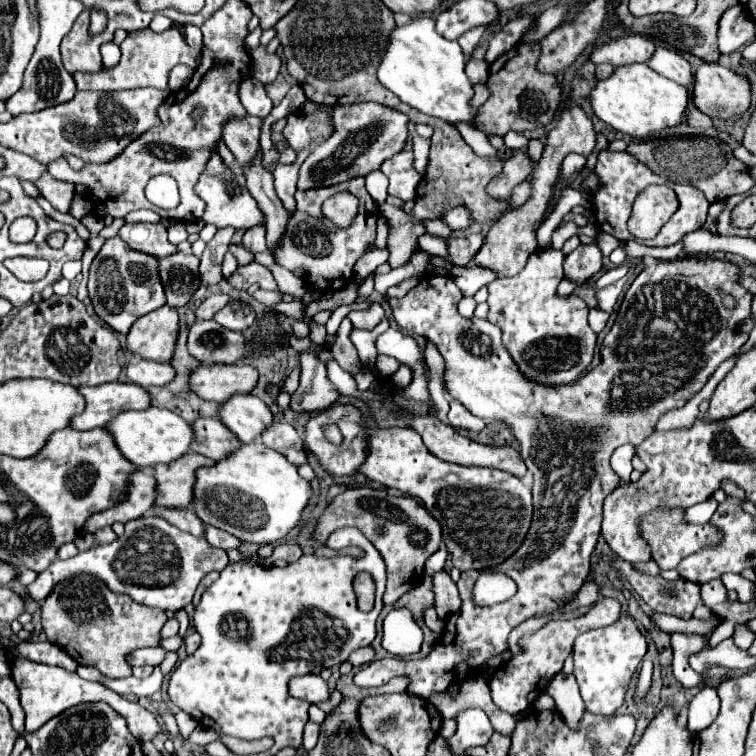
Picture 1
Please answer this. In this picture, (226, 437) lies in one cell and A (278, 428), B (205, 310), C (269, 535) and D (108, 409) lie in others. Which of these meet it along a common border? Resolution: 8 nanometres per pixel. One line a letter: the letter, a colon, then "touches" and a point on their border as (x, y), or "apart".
A: apart
B: apart
C: touches (230, 455)
D: apart

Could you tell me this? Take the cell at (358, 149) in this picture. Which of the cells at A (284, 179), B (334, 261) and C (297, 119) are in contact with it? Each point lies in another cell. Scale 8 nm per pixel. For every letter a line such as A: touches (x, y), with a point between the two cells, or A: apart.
A: touches (298, 170)
B: touches (332, 184)
C: touches (333, 128)

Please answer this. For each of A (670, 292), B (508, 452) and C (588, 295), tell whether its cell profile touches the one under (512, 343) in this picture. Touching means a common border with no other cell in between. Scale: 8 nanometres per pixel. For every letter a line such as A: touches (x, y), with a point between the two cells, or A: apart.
A: touches (520, 368)
B: apart
C: touches (581, 299)

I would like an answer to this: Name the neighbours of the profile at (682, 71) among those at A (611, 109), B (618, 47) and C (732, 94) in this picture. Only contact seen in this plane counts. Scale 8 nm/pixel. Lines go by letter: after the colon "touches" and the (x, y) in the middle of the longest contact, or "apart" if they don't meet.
A: touches (670, 79)
B: touches (653, 54)
C: touches (694, 86)

